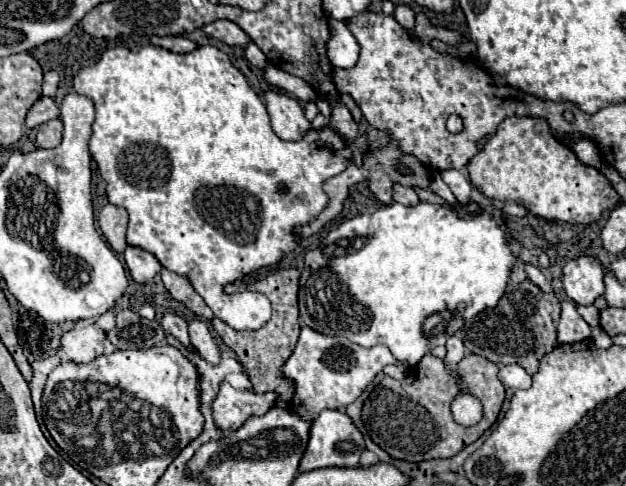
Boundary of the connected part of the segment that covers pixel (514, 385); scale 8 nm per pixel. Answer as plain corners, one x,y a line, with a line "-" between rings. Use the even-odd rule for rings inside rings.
520,364
499,366
498,378
502,380
506,389
528,388
532,384
532,376

